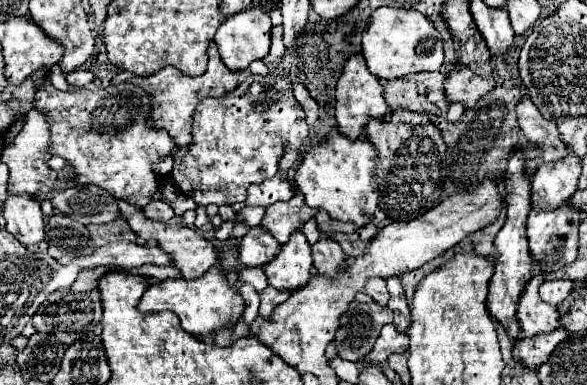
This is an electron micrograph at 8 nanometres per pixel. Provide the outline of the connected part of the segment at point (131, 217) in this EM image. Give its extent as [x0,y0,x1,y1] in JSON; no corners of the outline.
[117,200,219,278]

